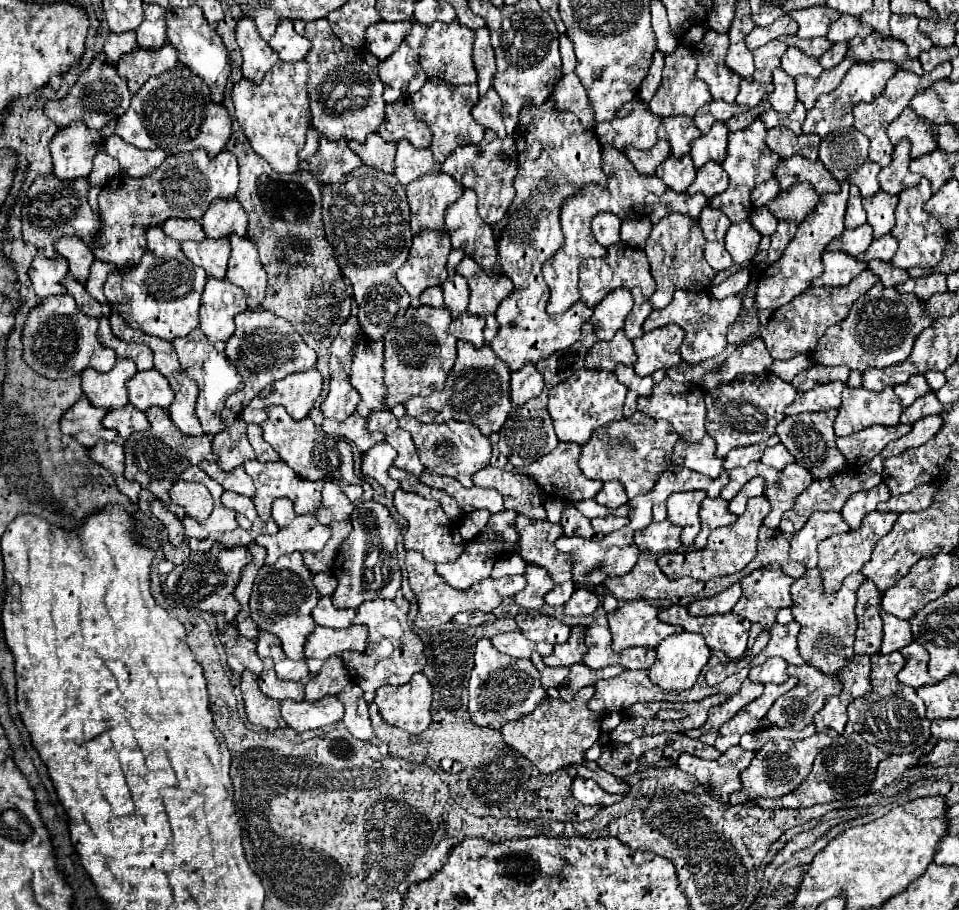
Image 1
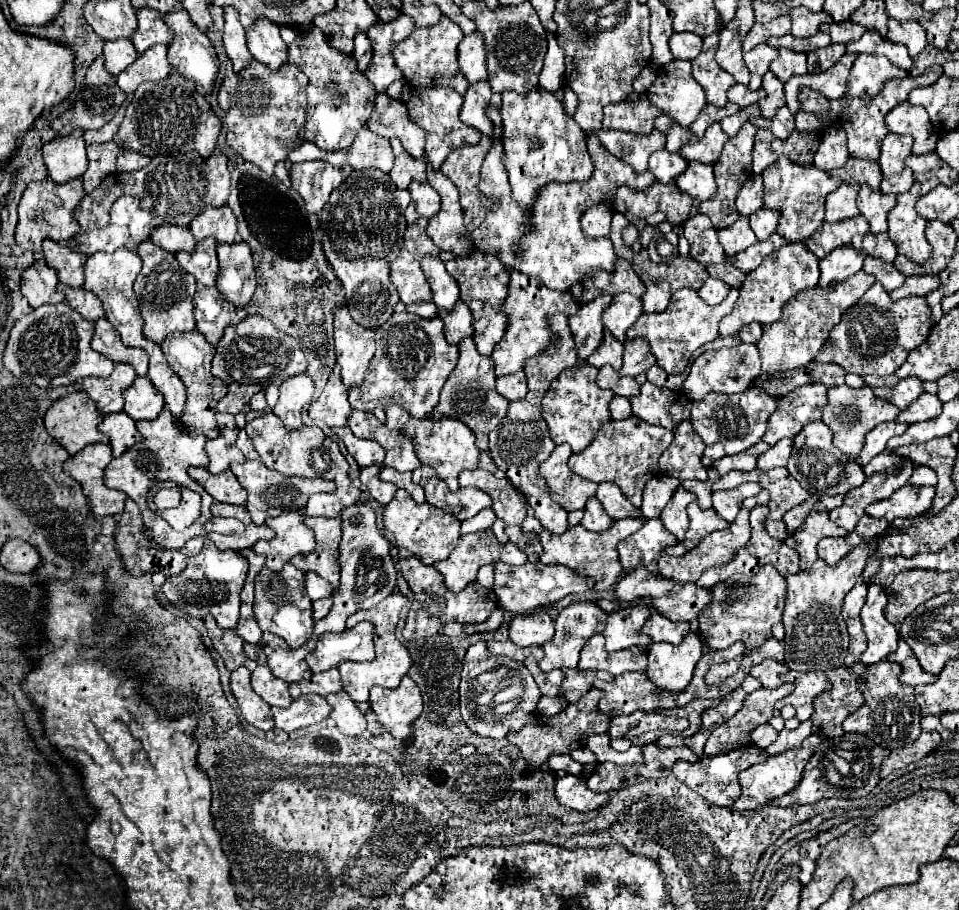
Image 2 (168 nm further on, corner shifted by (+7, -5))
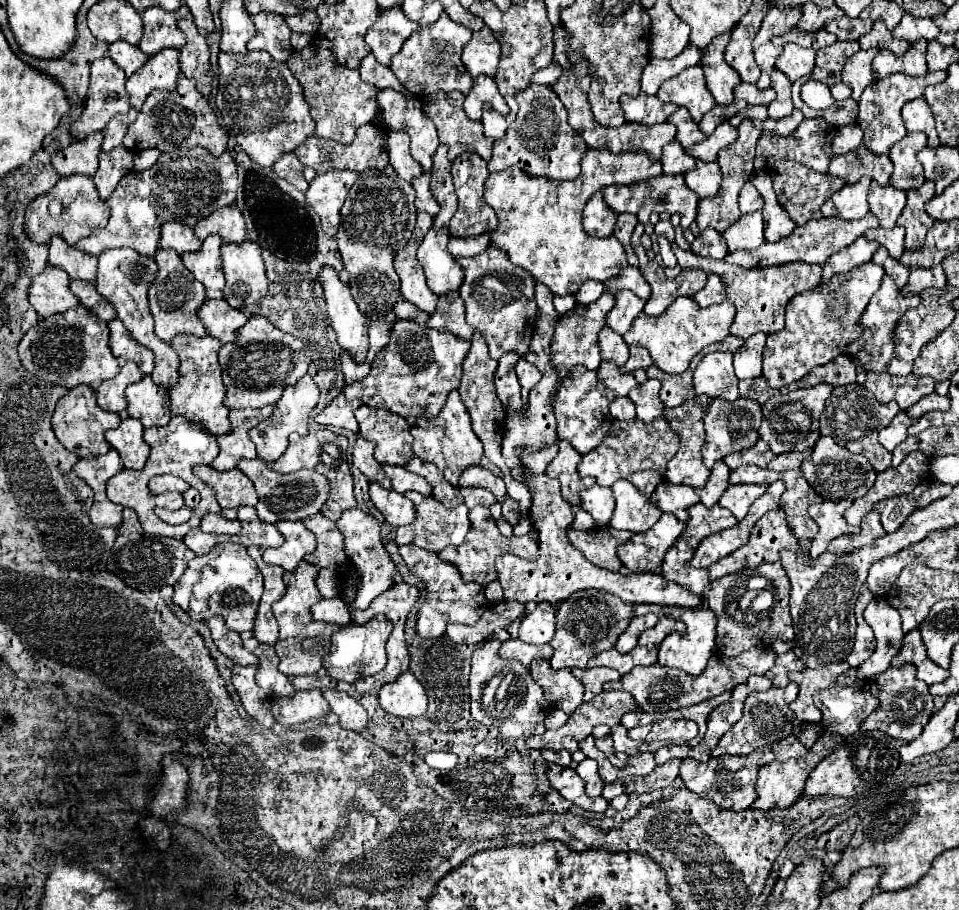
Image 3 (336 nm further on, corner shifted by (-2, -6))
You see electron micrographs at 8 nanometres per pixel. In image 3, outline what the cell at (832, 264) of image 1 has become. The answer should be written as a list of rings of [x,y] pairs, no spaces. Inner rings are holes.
[[[865,236],[857,238],[851,246],[839,250],[837,254],[833,254],[821,268],[823,268],[823,276],[821,280],[829,280],[831,276],[835,274],[841,274],[841,272],[849,272],[851,268],[859,266],[859,264],[865,264],[871,260],[873,252],[879,248],[879,242],[869,242]]]

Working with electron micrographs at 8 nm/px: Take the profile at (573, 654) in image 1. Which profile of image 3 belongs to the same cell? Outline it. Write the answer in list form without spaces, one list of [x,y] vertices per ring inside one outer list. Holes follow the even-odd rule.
[[[579,590],[557,606],[555,614],[555,636],[549,642],[555,650],[549,660],[555,670],[559,668],[587,668],[589,658],[601,650],[611,650],[621,632],[633,620],[633,606],[621,602],[621,598],[601,590]],[[589,620],[589,624],[587,624]],[[587,628],[587,630],[585,630]]]

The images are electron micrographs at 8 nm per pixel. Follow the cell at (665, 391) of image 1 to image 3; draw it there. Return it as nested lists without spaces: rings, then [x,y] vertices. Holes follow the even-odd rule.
[[[647,380],[639,384],[637,390],[629,392],[629,398],[637,406],[637,418],[643,420],[645,424],[653,422],[657,416],[663,416],[665,406],[659,400],[659,390],[661,390],[661,382]]]

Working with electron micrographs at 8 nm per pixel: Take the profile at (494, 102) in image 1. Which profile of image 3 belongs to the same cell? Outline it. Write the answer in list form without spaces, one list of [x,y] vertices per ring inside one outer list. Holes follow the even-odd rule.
[[[477,76],[473,80],[473,86],[469,90],[469,94],[465,96],[465,114],[471,118],[471,120],[481,120],[481,112],[483,112],[483,106],[485,104],[491,104],[497,112],[501,112],[503,108],[507,108],[507,102],[505,98],[499,94],[497,90],[497,84],[493,78],[485,78],[485,76]]]

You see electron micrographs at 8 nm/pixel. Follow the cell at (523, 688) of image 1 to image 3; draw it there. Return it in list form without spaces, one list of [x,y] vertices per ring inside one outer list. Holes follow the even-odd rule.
[[[487,640],[479,650],[473,652],[471,678],[469,678],[471,716],[485,726],[491,724],[497,726],[501,730],[501,738],[505,740],[543,734],[545,732],[543,720],[551,708],[543,696],[543,690],[531,678],[529,668],[525,668],[521,662],[501,660],[497,654],[499,646],[501,646],[499,640]]]

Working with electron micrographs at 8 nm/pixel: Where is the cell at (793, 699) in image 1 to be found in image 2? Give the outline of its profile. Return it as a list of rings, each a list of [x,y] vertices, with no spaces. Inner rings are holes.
[[[788,671],[782,675],[782,681],[794,683],[794,693],[780,699],[776,703],[776,709],[780,711],[784,705],[792,705],[796,709],[796,719],[798,721],[808,721],[810,715],[814,713],[812,701],[816,695],[832,689],[826,675],[822,671],[816,673],[800,673],[800,671]]]

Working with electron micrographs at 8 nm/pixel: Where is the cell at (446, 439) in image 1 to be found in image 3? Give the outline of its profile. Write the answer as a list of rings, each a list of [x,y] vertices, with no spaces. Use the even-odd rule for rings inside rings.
[[[453,390],[449,394],[449,398],[447,398],[441,414],[437,414],[437,418],[417,418],[417,422],[411,426],[411,436],[415,438],[413,454],[425,462],[435,464],[443,472],[445,480],[453,486],[457,486],[461,472],[467,466],[479,464],[479,460],[483,456],[481,440],[471,430],[471,418],[469,418],[457,390]]]

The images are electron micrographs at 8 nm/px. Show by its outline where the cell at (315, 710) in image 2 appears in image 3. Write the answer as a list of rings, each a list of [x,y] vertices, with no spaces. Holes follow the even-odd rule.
[[[301,690],[295,692],[293,698],[273,700],[271,712],[279,724],[295,726],[329,714],[329,704],[325,702],[321,690]]]

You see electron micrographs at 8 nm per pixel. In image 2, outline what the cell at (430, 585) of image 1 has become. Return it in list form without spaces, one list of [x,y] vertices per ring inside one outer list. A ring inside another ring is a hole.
[[[400,549],[398,557],[400,557],[400,571],[414,593],[414,609],[408,611],[406,625],[402,629],[402,635],[406,639],[420,639],[426,635],[436,635],[448,621],[482,623],[490,617],[494,609],[498,609],[498,597],[494,591],[484,589],[478,583],[470,583],[464,591],[452,593],[444,589],[444,579],[432,565],[420,563],[416,557],[412,557],[412,553],[408,553],[408,549]]]

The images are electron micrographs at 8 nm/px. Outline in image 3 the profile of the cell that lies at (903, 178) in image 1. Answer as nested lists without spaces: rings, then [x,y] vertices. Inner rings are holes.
[[[907,134],[893,150],[889,150],[889,158],[895,166],[891,174],[891,186],[899,190],[919,188],[925,182],[923,166],[917,160],[917,152],[927,146],[925,134]]]

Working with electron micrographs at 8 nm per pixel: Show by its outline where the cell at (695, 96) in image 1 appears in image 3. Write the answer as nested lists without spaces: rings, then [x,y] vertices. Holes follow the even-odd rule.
[[[701,66],[685,68],[681,74],[665,80],[657,92],[657,98],[687,108],[695,122],[701,122],[703,114],[715,106],[715,98],[707,90]]]

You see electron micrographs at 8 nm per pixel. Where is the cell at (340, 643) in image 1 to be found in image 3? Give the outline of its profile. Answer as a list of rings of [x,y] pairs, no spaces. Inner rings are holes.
[[[377,614],[371,618],[367,624],[351,624],[345,628],[339,628],[331,642],[331,652],[323,658],[323,668],[327,674],[335,680],[345,680],[345,682],[357,682],[357,678],[367,678],[377,672],[381,672],[387,664],[387,654],[385,654],[385,642],[393,630],[393,624],[385,614]]]

